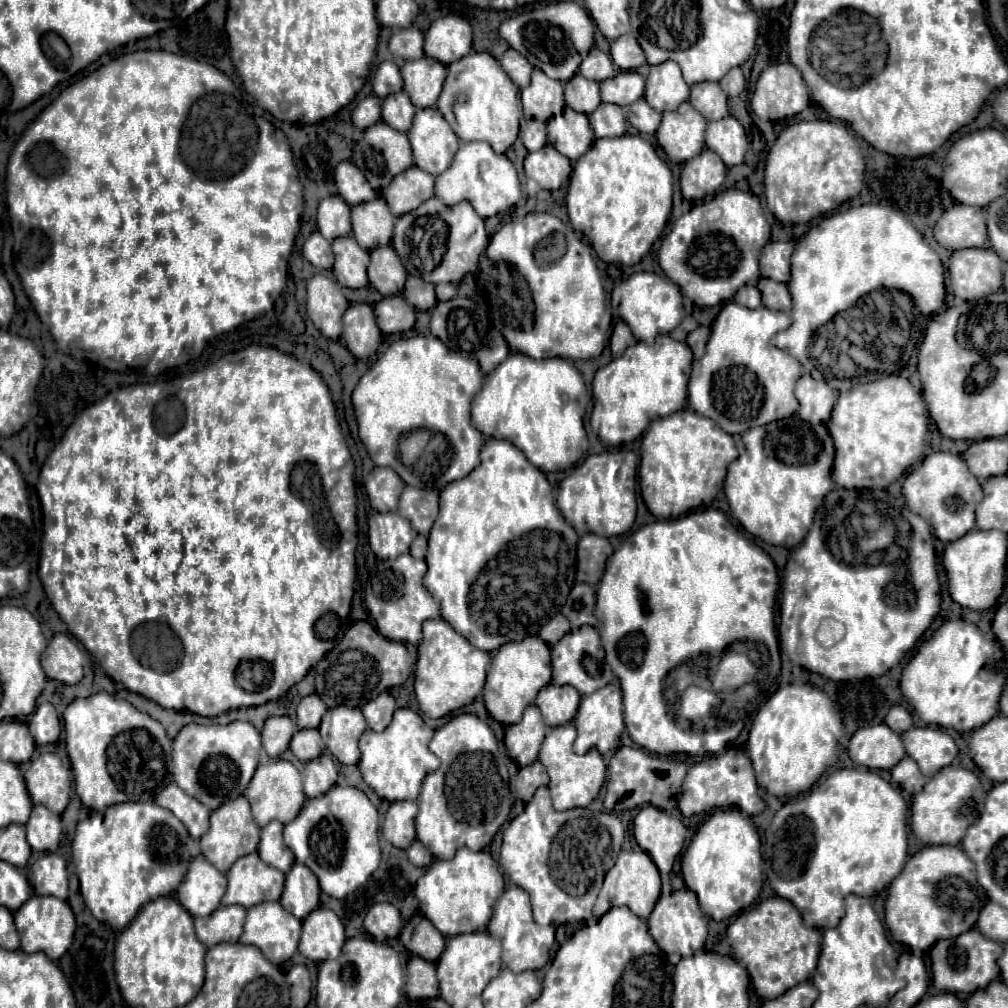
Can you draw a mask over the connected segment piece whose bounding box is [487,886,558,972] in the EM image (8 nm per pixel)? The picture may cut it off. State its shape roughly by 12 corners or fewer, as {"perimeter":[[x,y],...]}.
{"perimeter":[[519,886],[495,902],[487,932],[503,944],[503,966],[537,970],[557,927],[535,924]]}

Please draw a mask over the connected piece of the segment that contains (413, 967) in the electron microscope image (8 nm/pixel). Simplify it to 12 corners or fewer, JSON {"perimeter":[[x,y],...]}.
{"perimeter":[[411,956],[405,994],[411,1000],[439,996],[435,962]]}

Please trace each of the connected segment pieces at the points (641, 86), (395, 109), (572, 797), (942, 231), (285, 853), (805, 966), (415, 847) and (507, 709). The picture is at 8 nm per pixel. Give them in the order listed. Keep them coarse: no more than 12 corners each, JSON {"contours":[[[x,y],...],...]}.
{"contours":[[[635,70],[619,72],[601,84],[601,100],[633,104],[645,92]],[[405,92],[383,100],[383,122],[399,132],[411,128],[415,106]],[[571,722],[539,750],[555,810],[589,806],[605,782],[595,748],[571,748]],[[955,204],[933,228],[949,248],[983,248],[983,210]],[[283,824],[261,828],[257,852],[263,862],[287,872],[295,860],[283,842]],[[785,898],[727,928],[767,1000],[811,978],[823,930]],[[415,840],[407,858],[415,866],[429,866],[433,854]],[[539,636],[493,654],[483,692],[495,720],[515,724],[551,680]]]}

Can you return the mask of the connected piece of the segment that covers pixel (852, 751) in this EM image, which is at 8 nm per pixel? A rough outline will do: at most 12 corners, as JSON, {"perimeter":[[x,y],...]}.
{"perimeter":[[885,724],[859,728],[847,752],[855,764],[889,770],[905,756]]}

